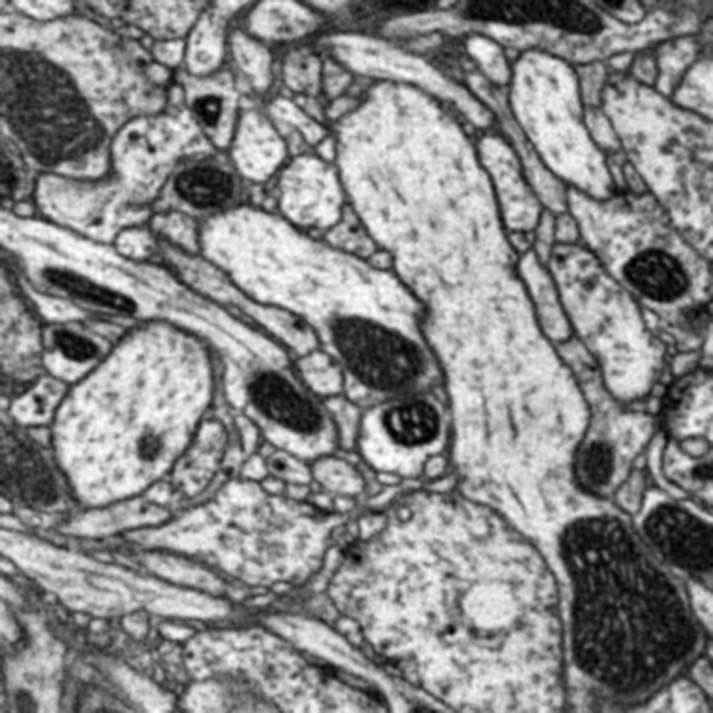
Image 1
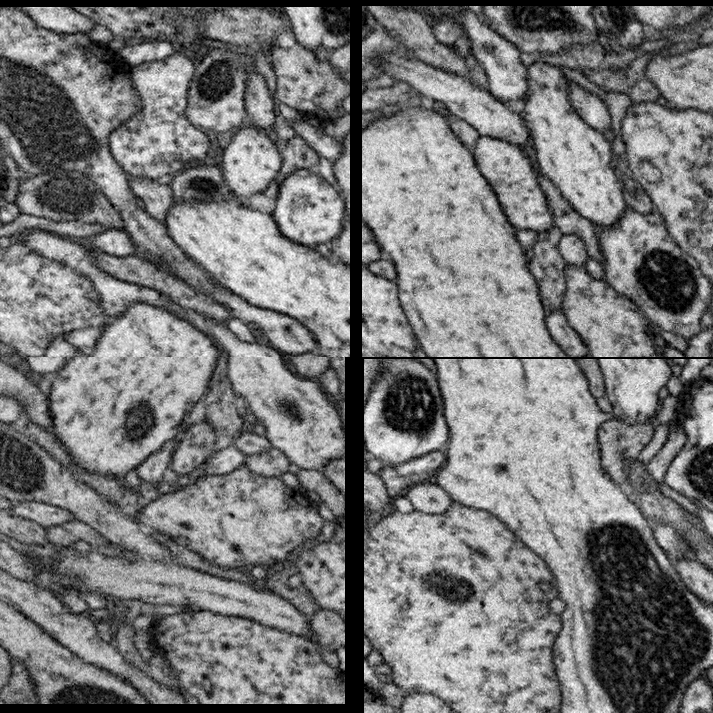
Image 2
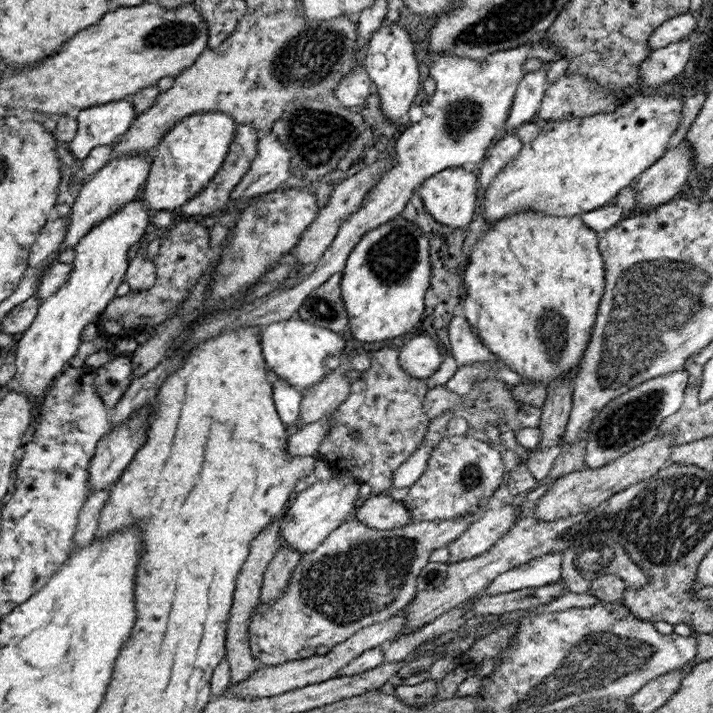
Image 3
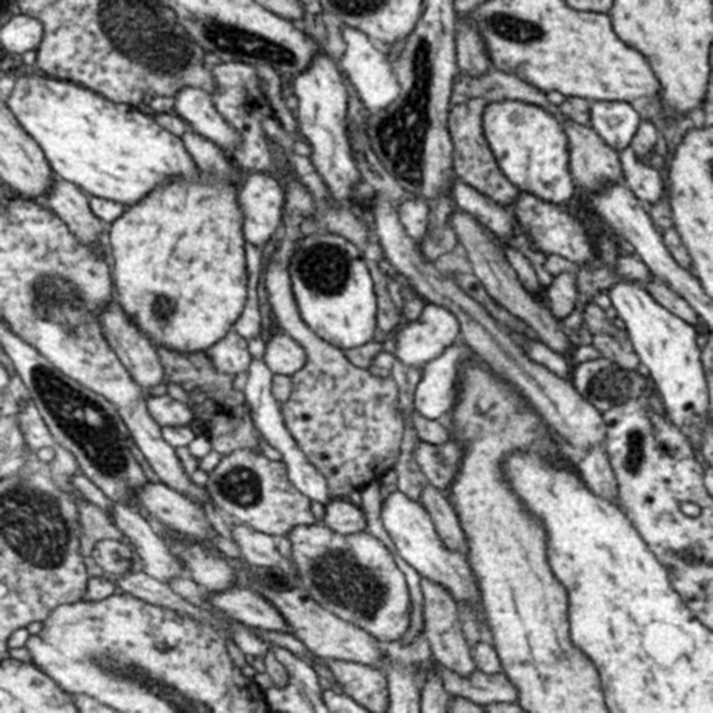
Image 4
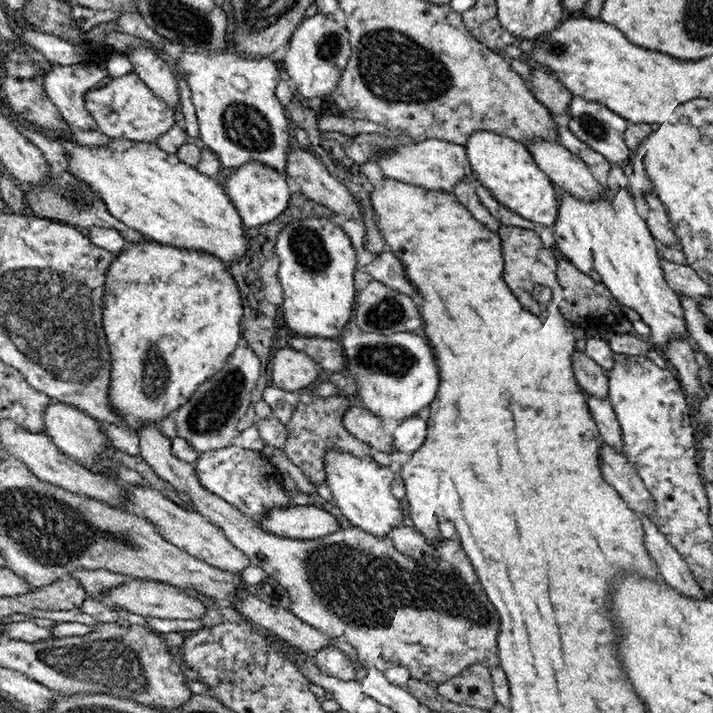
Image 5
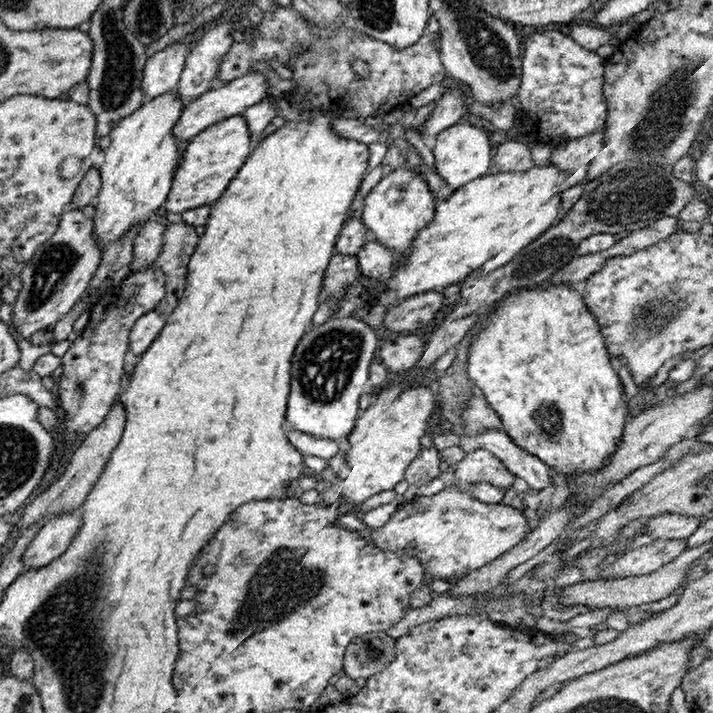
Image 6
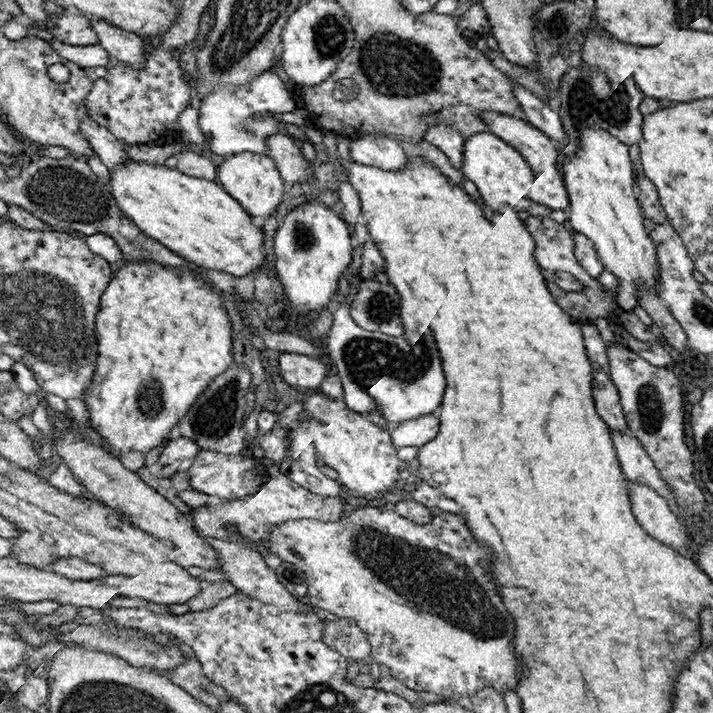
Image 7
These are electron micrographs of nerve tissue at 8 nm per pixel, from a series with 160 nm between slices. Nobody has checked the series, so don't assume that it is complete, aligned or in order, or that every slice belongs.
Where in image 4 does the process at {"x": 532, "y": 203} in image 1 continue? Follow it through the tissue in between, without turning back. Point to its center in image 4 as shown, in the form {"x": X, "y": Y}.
{"x": 532, "y": 149}

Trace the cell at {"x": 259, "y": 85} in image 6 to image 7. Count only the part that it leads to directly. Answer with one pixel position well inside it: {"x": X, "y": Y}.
{"x": 542, "y": 153}

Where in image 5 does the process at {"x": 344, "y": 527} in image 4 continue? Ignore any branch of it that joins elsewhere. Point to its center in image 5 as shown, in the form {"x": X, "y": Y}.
{"x": 304, "y": 522}

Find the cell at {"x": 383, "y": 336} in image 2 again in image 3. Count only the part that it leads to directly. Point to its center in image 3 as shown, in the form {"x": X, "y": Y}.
{"x": 572, "y": 166}

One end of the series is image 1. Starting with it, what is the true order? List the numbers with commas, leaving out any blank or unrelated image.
1, 2, 6, 7, 5, 3, 4

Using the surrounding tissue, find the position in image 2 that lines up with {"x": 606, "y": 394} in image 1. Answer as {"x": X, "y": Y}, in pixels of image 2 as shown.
{"x": 613, "y": 396}

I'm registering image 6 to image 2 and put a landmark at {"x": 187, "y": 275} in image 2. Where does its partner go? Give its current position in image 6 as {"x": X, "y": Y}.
{"x": 511, "y": 278}

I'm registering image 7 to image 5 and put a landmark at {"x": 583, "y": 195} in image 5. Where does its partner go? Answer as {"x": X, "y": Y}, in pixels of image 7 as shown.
{"x": 598, "y": 176}

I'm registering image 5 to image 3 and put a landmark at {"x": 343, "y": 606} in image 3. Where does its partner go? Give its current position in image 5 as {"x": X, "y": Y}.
{"x": 363, "y": 616}

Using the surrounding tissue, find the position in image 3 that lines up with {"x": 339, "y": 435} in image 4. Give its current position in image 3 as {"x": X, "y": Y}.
{"x": 373, "y": 435}

